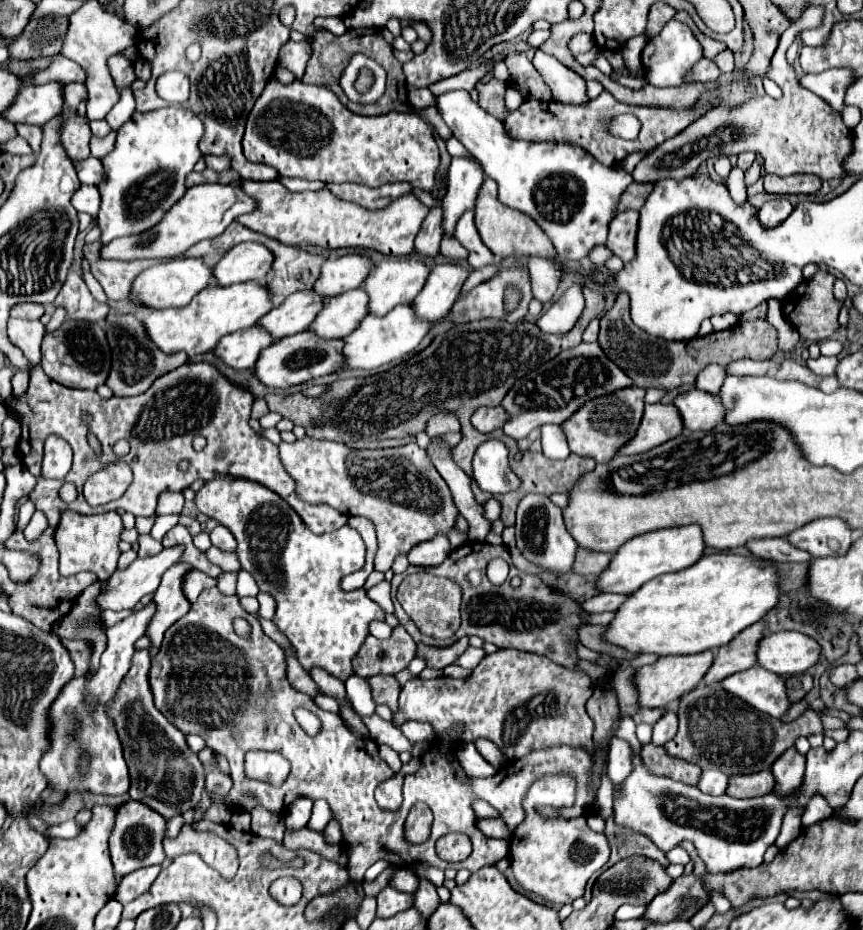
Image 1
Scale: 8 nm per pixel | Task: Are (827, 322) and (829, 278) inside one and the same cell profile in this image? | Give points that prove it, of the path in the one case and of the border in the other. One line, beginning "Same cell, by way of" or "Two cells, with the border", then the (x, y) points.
Same cell, by way of (829, 304)

